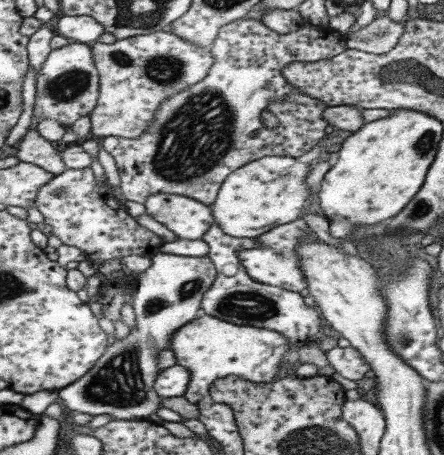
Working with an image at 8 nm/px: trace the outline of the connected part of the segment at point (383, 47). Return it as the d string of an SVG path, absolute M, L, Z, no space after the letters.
M390 16L376 17L366 28L347 36L347 48L358 49L372 54L386 54L398 44L405 26Z

